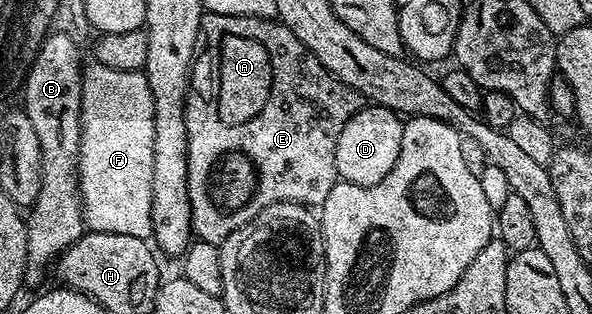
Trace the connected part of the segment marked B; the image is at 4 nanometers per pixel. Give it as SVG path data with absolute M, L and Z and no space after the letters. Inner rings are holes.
M48 34L43 46L36 53L26 82L21 87L23 93L22 110L33 121L33 133L37 133L37 145L41 147L41 193L29 209L25 222L27 225L27 268L25 283L28 288L35 287L43 279L43 270L62 256L69 245L85 234L83 205L79 189L79 142L81 141L81 101L83 100L83 71L79 67L79 47L67 35Z

